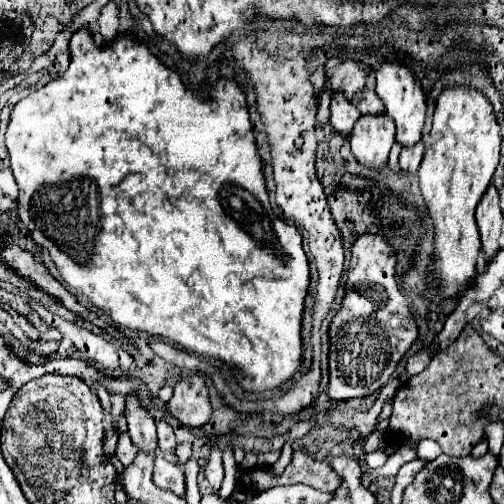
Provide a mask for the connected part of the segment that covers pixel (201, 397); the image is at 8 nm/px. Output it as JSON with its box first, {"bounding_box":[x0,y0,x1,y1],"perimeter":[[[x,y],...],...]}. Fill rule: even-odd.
{"bounding_box":[166,376,212,428],"perimeter":[[[186,376],[174,386],[170,402],[166,402],[166,412],[180,424],[191,428],[206,425],[212,406],[208,402],[208,388],[202,376]]]}

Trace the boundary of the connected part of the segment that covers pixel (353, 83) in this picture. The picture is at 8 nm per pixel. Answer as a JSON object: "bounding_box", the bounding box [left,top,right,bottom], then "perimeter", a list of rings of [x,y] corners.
{"bounding_box":[324,58,366,100],"perimeter":[[[330,58],[328,64],[324,66],[324,84],[330,86],[332,96],[336,92],[344,92],[344,96],[348,100],[352,100],[352,96],[356,94],[356,90],[360,92],[364,88],[364,80],[366,80],[366,72],[360,64],[352,62],[352,60],[342,60],[342,58]]]}

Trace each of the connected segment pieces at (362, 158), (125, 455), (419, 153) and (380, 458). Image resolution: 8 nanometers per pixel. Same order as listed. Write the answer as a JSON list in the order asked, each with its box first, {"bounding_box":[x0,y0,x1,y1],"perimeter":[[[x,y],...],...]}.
[{"bounding_box":[350,114,394,170],"perimeter":[[[386,114],[362,116],[350,136],[352,154],[358,164],[380,170],[388,164],[388,152],[394,146],[394,124]]]},{"bounding_box":[116,432,138,466],"perimeter":[[[122,432],[120,438],[118,438],[118,444],[116,444],[116,456],[118,456],[118,460],[120,460],[124,466],[128,466],[128,464],[132,464],[132,460],[136,458],[136,452],[138,452],[138,448],[132,444],[128,432]]]},{"bounding_box":[400,142,424,172],"perimeter":[[[418,142],[412,148],[404,148],[400,152],[400,166],[406,172],[416,172],[418,166],[420,166],[420,162],[422,162],[422,156],[424,156],[424,144],[422,142]]]},{"bounding_box":[366,448,388,468],"perimeter":[[[384,448],[366,454],[366,464],[368,464],[370,468],[380,468],[380,466],[386,464],[386,460],[388,460],[388,452],[384,452]]]}]

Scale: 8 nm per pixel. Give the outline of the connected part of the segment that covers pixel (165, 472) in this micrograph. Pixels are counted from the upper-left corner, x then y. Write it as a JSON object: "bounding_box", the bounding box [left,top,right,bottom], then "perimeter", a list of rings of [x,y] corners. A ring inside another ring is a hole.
{"bounding_box":[154,456,186,496],"perimeter":[[[158,456],[154,462],[154,484],[162,490],[174,492],[176,496],[184,496],[186,494],[184,468],[164,460],[162,456]]]}

